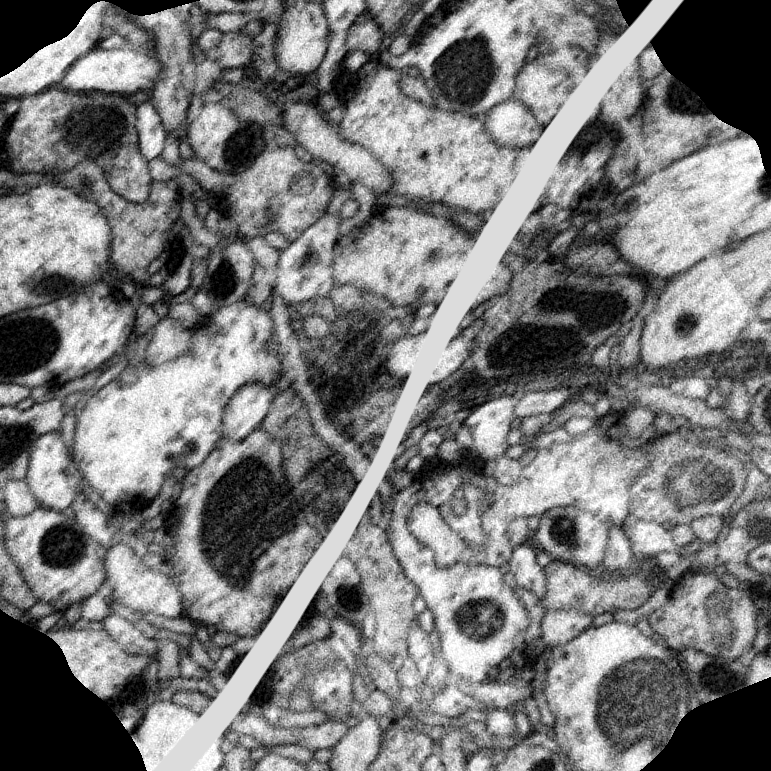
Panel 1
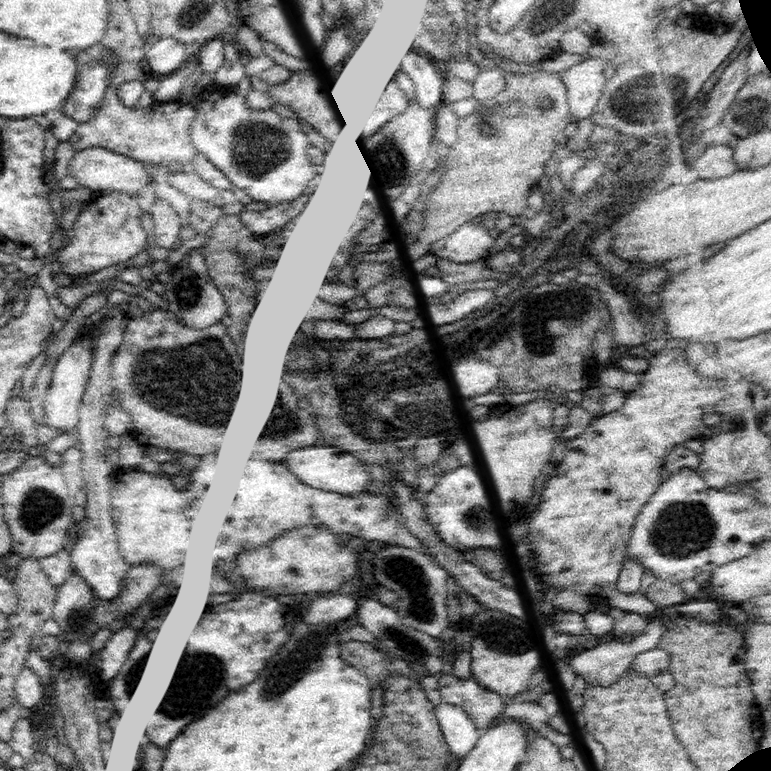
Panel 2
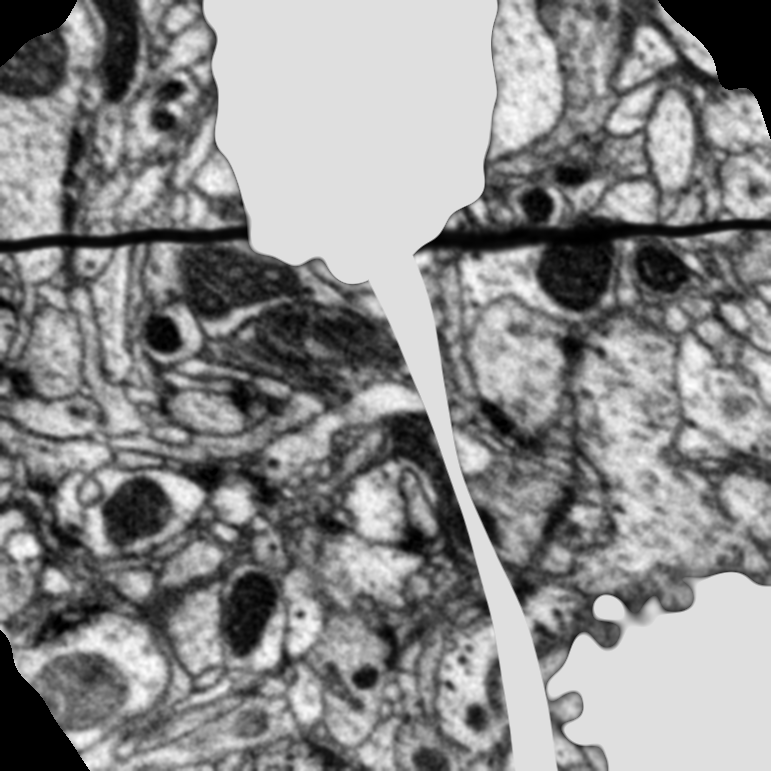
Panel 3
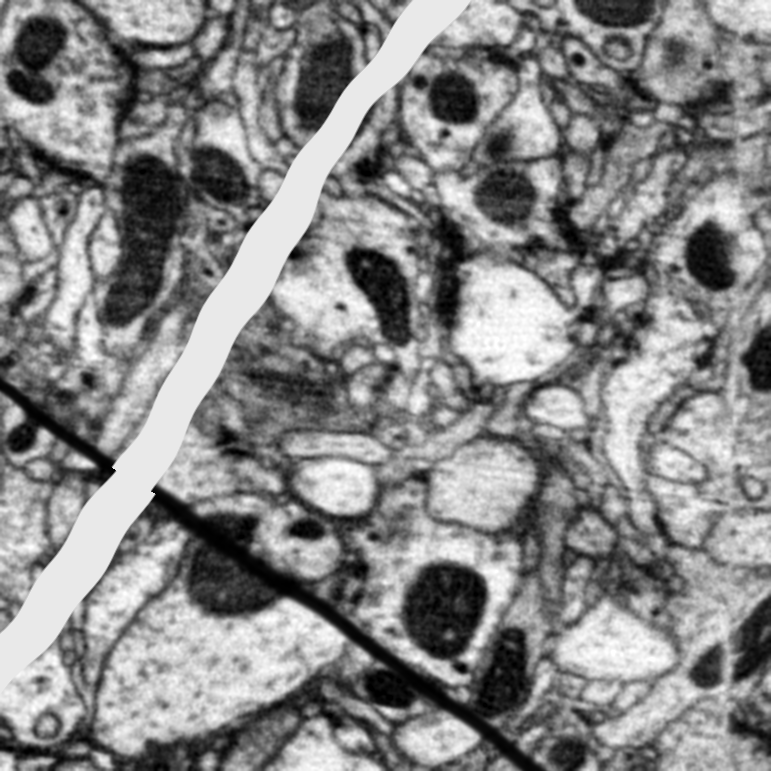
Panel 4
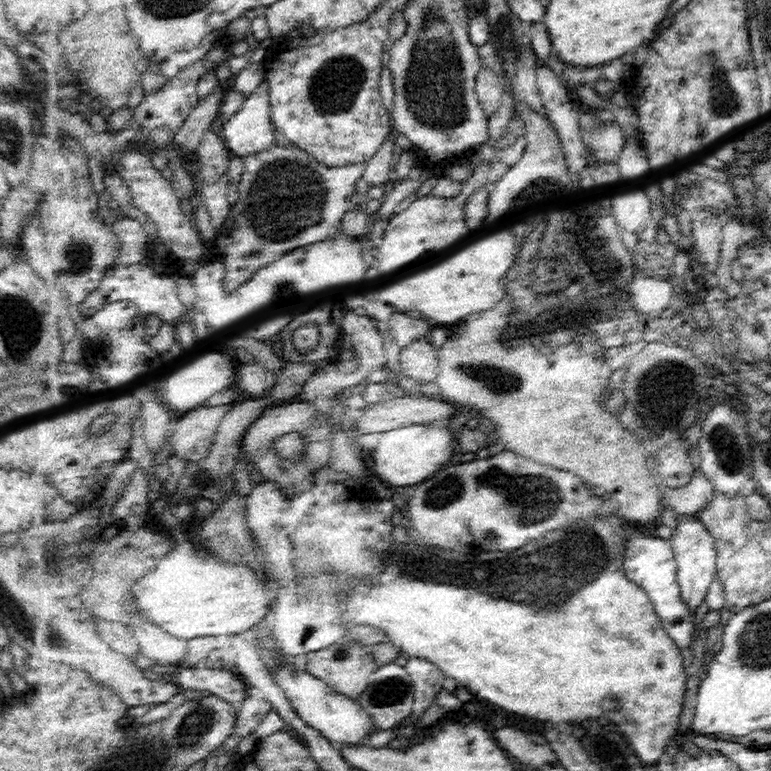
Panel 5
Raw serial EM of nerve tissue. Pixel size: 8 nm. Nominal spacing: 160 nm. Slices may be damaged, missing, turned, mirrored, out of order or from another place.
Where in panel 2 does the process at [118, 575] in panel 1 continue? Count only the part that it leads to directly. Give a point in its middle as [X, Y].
[69, 375]

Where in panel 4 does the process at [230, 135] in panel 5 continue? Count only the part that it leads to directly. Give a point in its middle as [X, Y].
[522, 130]

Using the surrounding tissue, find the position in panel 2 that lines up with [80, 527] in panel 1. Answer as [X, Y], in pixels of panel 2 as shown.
[69, 498]

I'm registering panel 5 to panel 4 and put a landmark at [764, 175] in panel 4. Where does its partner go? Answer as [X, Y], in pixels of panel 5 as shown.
[27, 173]

